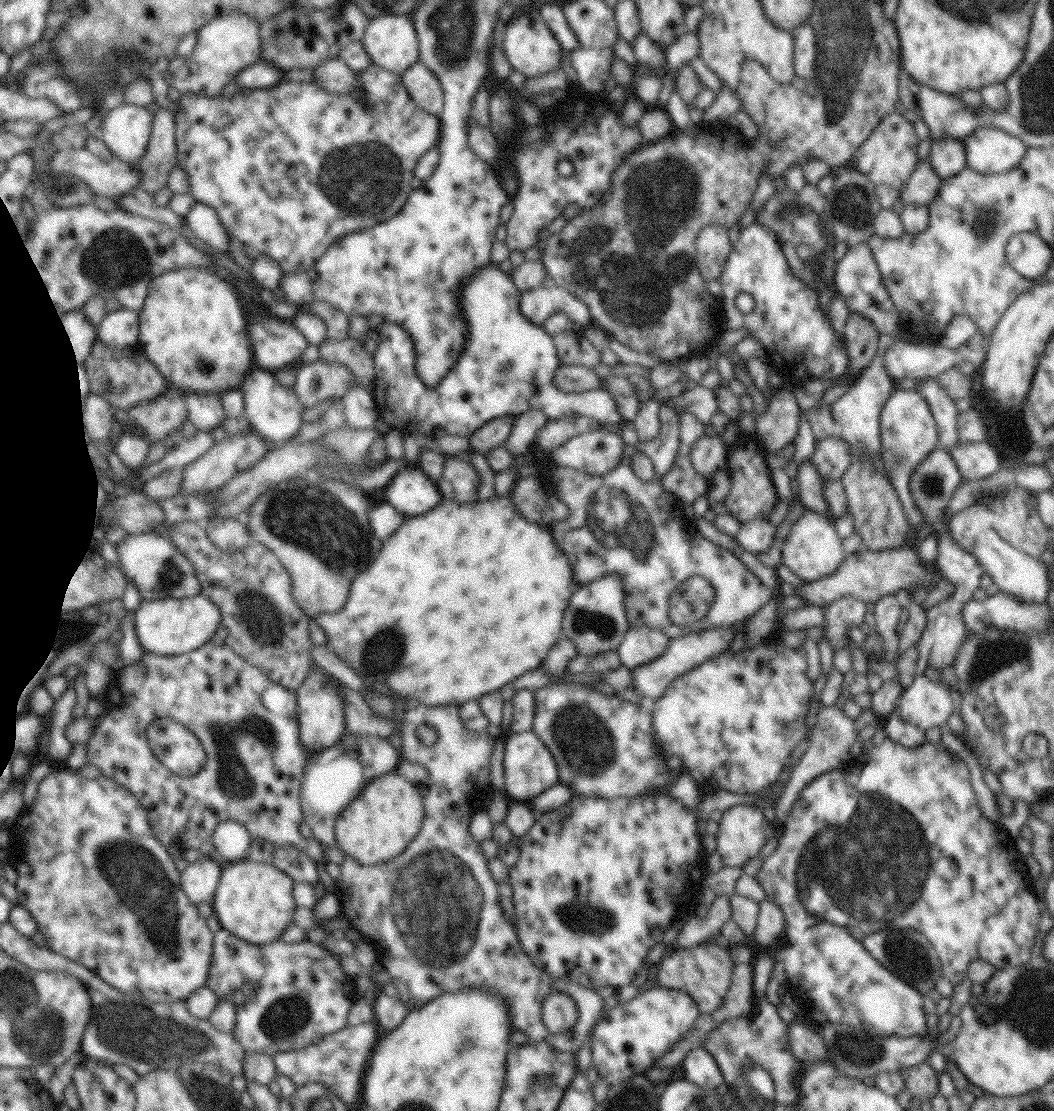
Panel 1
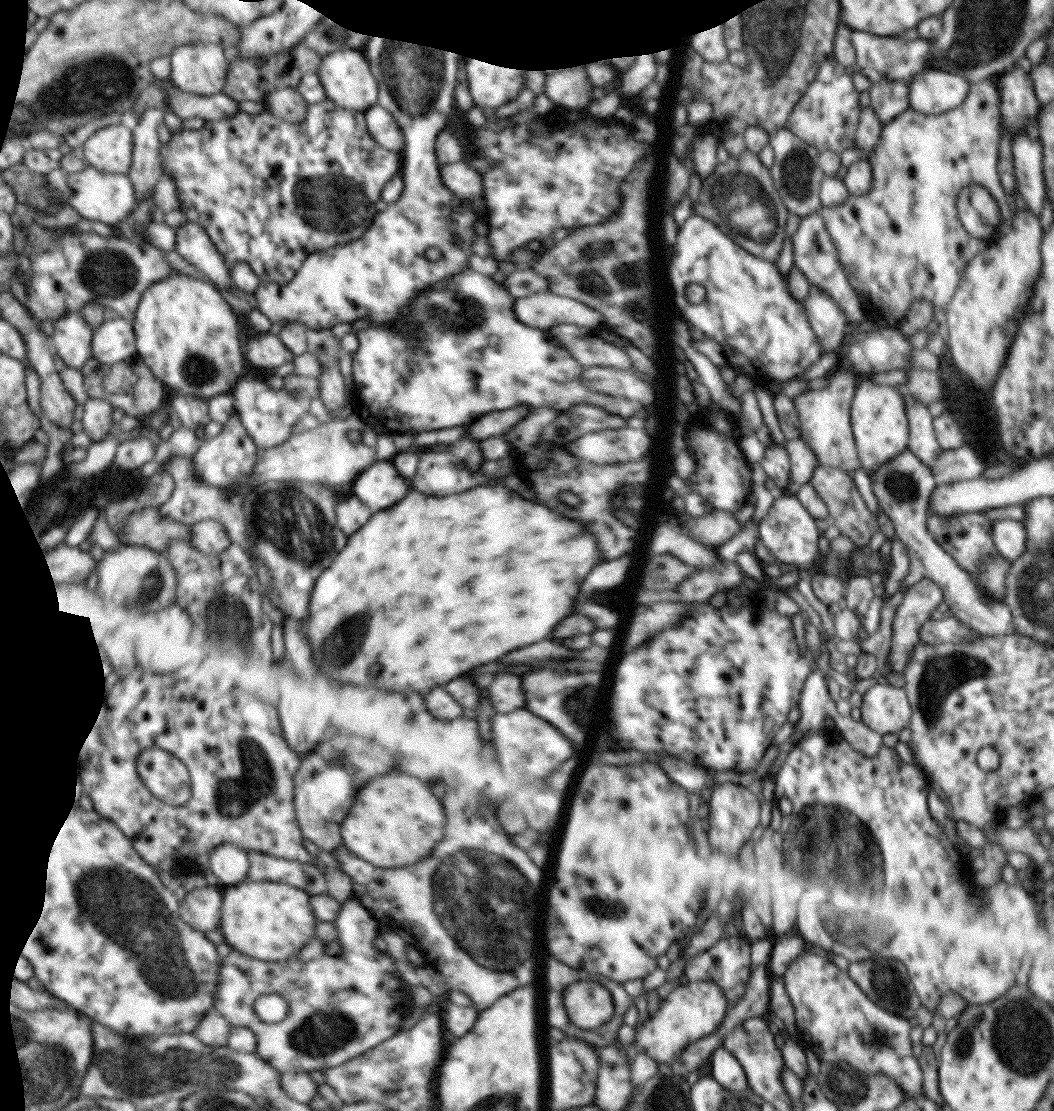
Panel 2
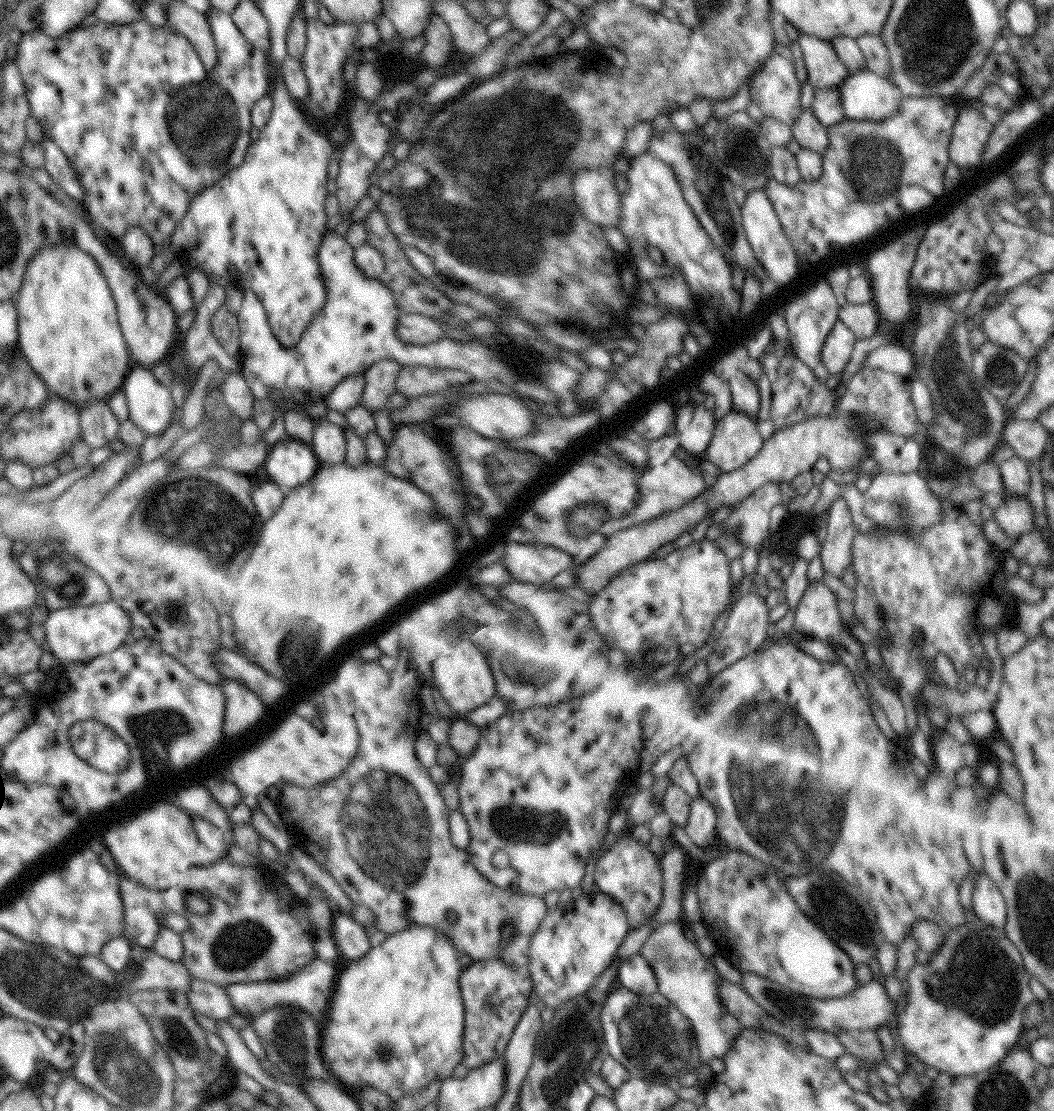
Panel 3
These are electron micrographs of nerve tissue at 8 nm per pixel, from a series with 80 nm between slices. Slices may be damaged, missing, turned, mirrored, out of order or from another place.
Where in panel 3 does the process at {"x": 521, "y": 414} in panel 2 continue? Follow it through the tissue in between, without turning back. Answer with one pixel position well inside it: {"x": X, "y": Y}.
{"x": 349, "y": 394}

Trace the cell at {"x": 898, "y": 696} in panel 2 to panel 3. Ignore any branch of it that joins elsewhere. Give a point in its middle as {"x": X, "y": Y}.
{"x": 817, "y": 613}

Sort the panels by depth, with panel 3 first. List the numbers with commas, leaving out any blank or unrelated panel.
3, 1, 2

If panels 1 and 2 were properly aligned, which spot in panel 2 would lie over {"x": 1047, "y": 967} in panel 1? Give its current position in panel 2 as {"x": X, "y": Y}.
{"x": 1031, "y": 1001}

